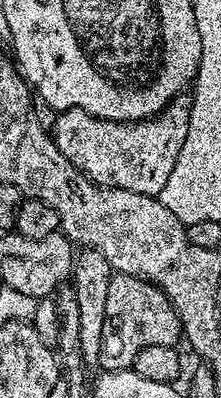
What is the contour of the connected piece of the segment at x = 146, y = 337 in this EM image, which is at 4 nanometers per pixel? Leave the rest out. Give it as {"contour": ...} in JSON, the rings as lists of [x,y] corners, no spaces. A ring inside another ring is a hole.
{"contour":[[[113,274],[107,290],[99,366],[106,371],[126,371],[146,345],[176,347],[182,339],[180,317],[160,287],[137,275]]]}

